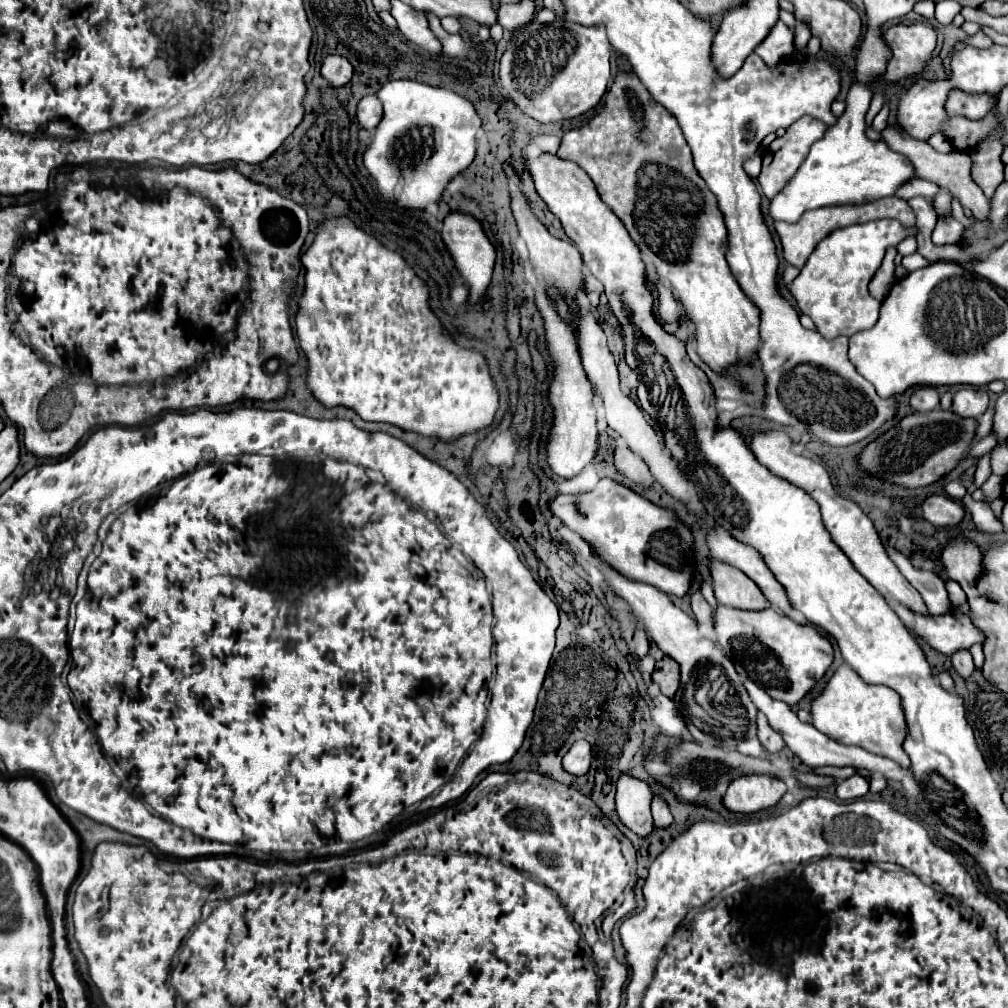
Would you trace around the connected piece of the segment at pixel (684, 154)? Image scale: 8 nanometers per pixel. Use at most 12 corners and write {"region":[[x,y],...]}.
{"region":[[634,73],[562,137],[696,323],[756,365],[760,309],[678,121]]}

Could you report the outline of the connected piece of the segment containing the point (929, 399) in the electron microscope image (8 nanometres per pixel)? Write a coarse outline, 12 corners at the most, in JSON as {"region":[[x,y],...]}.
{"region":[[918,387],[910,399],[916,411],[934,411],[940,403],[936,387]]}

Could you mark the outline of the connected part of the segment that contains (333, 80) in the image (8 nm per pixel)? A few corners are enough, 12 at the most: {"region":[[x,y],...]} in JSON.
{"region":[[326,55],[320,73],[340,89],[352,79],[352,65],[342,55]]}

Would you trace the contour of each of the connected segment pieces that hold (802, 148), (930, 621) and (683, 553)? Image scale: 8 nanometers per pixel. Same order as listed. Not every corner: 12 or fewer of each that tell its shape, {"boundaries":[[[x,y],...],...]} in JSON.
{"boundaries":[[[800,117],[762,153],[758,185],[772,199],[828,125]],[[914,615],[916,633],[952,657],[984,641],[968,617]],[[612,479],[549,508],[628,579],[686,595],[692,535]]]}

